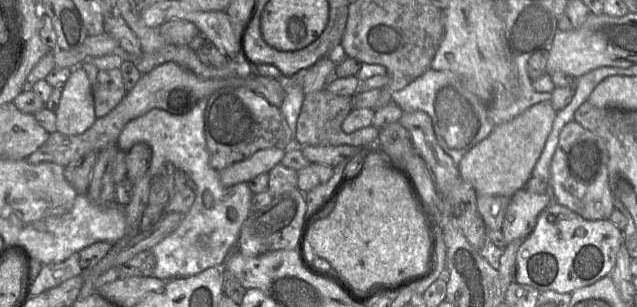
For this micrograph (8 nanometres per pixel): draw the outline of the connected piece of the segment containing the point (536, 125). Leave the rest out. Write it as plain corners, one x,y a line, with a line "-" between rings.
550,101
540,102
526,109
513,119
498,124
492,132
473,148
471,148
458,164
461,178
468,182
478,194
512,196
516,191
524,188
531,177
533,169
539,159
545,142
552,130
557,111

